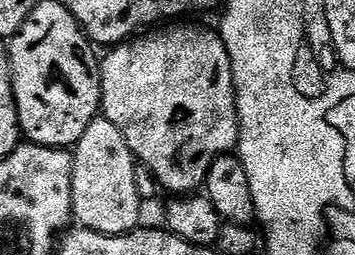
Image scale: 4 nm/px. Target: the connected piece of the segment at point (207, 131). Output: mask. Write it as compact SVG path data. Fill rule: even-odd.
M181 25L166 26L169 28L158 35L130 38L114 46L110 50L113 52L100 60L101 111L123 133L134 160L148 169L164 190L166 187L174 196L184 197L200 192L214 161L236 148L237 94L233 88L231 61L220 34L205 27L177 26Z

